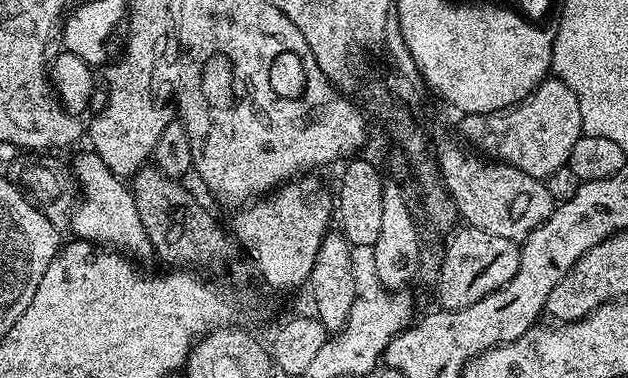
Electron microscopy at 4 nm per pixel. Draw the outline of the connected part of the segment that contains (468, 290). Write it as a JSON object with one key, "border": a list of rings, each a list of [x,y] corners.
{"border":[[[462,226],[462,231],[452,232],[453,240],[445,247],[445,256],[439,259],[439,270],[435,290],[442,308],[447,311],[467,309],[467,305],[475,305],[487,293],[495,293],[519,269],[521,249],[516,239],[498,237],[496,233],[487,233],[478,227]]]}

